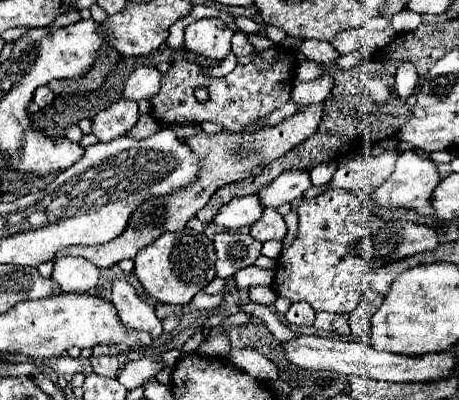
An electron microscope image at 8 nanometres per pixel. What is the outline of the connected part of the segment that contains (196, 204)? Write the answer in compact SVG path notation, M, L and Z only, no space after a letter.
M323 103L321 105L311 105L303 111L297 111L295 115L287 117L283 123L279 123L275 127L259 129L257 133L233 135L229 131L219 131L219 133L199 131L197 135L193 135L191 139L185 141L201 157L201 173L199 173L199 179L193 185L189 185L185 191L177 191L177 195L173 193L173 195L165 195L165 197L155 197L155 199L145 201L143 205L139 205L135 209L133 217L129 219L129 227L117 239L111 239L109 243L93 245L93 247L83 247L83 245L67 247L67 249L59 251L55 257L63 257L63 255L83 257L99 269L107 269L107 267L123 261L123 259L133 259L139 249L153 243L159 235L181 231L185 227L185 223L191 217L195 217L197 211L201 211L207 205L207 201L211 199L211 195L219 187L259 175L265 169L265 165L269 165L271 161L275 161L279 157L283 157L287 151L291 151L293 147L303 143L309 135L313 135L317 131L317 125L321 121L321 113L323 113Z

